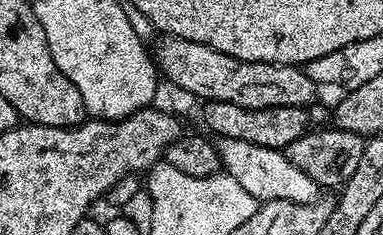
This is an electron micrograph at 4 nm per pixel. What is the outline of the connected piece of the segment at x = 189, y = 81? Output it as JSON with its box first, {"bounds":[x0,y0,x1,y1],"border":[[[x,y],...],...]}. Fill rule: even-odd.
{"bounds":[153,37,317,111],"border":[[[170,37],[162,41],[164,43],[153,51],[153,59],[162,78],[166,82],[168,79],[173,86],[196,95],[199,101],[228,103],[254,111],[265,111],[274,107],[306,109],[316,102],[317,84],[307,76],[302,66],[290,63],[246,63],[200,43]]]}

